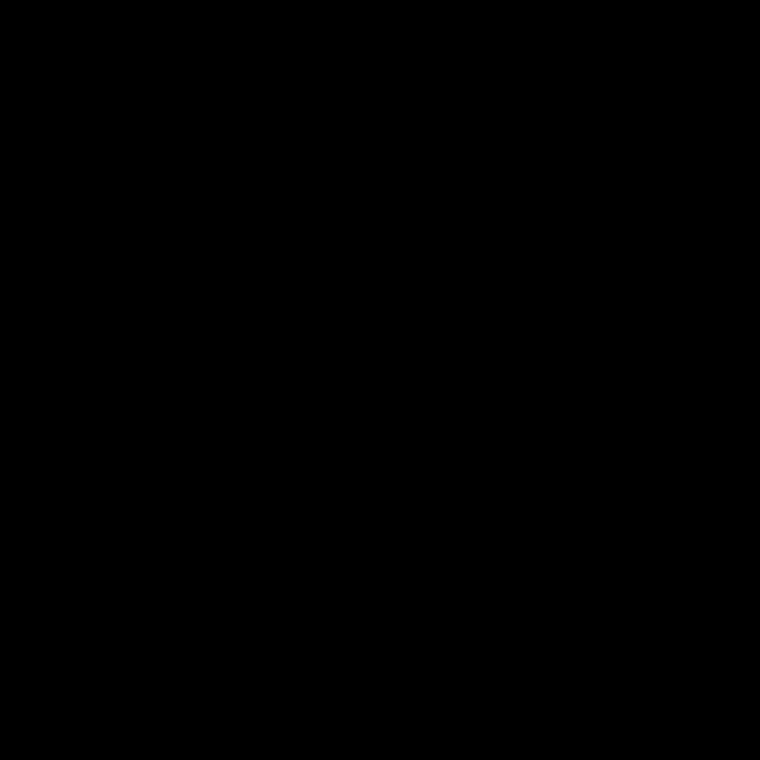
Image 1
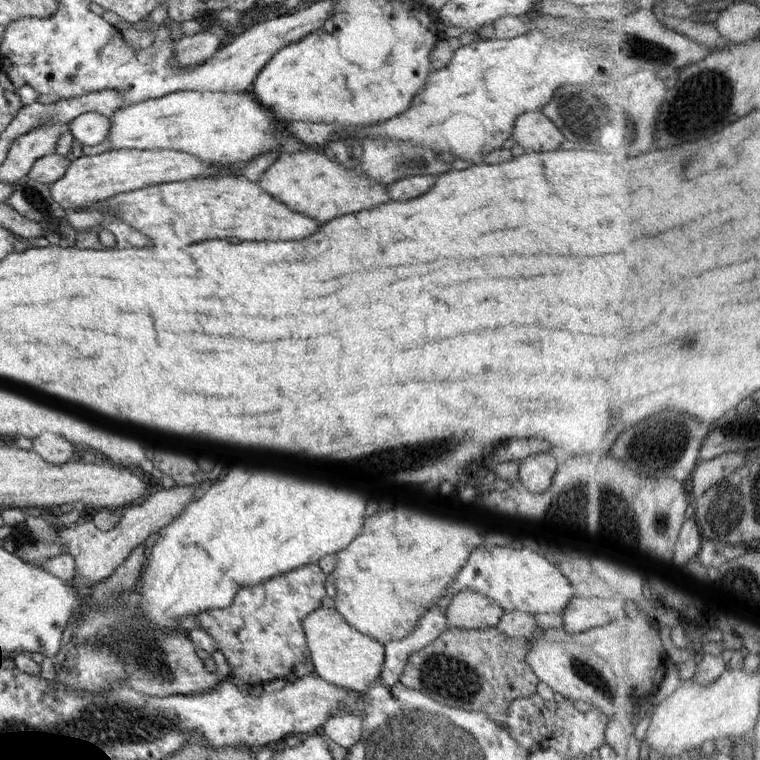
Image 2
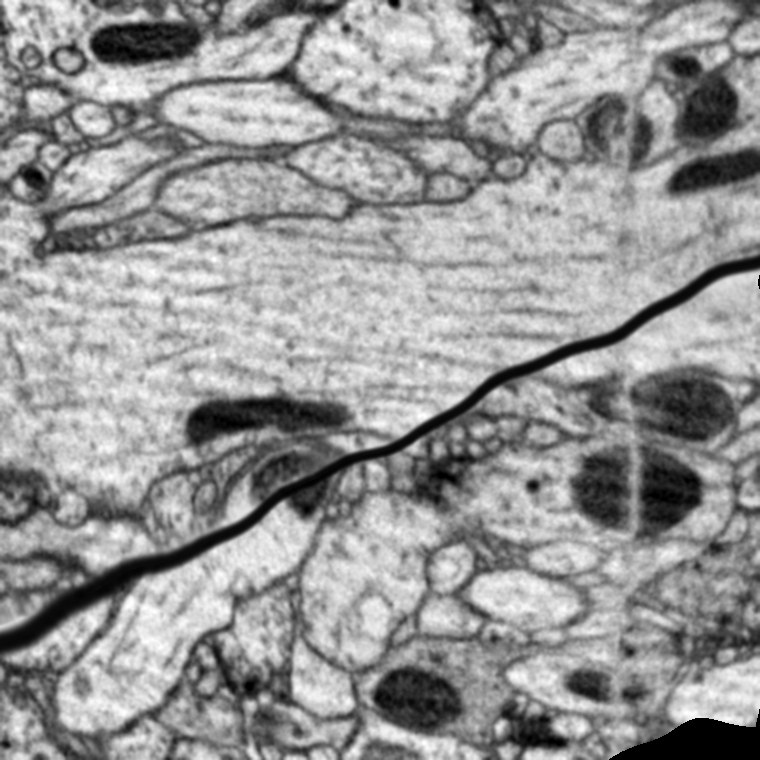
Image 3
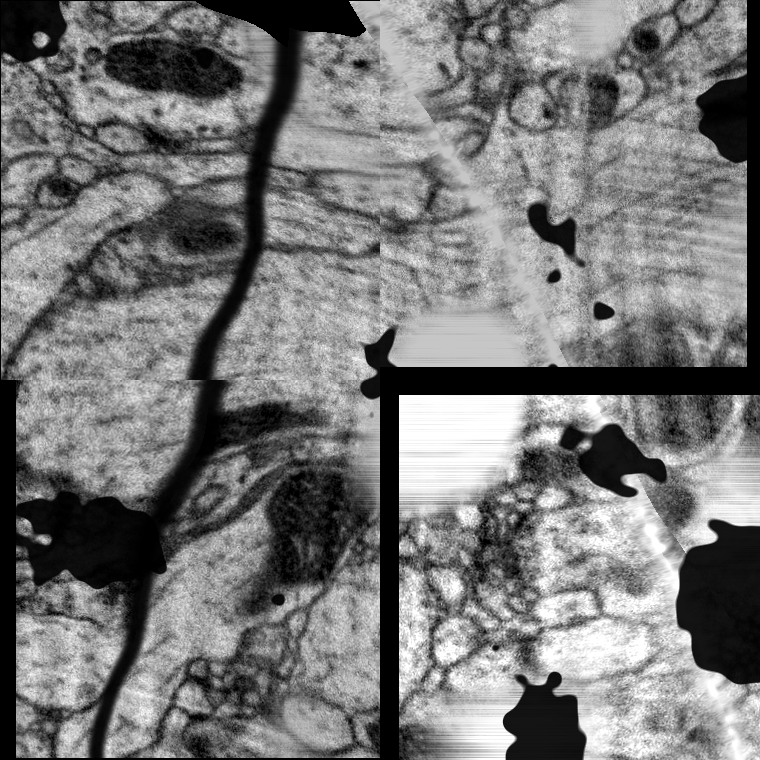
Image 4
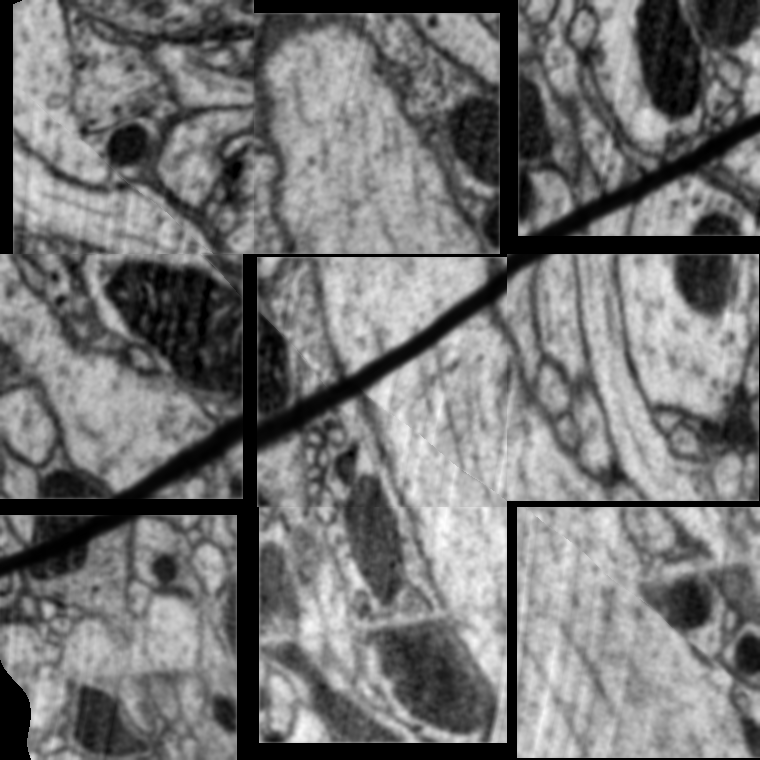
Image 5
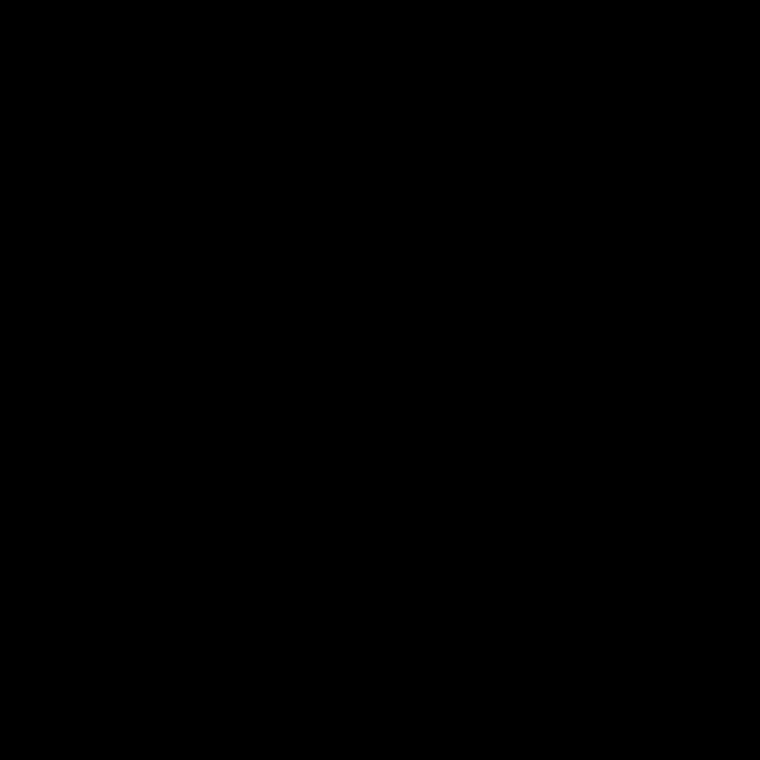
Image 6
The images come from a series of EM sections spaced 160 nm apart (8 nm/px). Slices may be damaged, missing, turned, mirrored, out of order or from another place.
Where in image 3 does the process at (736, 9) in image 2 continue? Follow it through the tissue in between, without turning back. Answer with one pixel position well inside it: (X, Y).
(757, 33)

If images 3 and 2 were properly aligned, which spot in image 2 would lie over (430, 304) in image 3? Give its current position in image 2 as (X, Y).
(434, 304)

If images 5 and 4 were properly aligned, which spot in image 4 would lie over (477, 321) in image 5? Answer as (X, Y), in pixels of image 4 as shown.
(398, 270)

